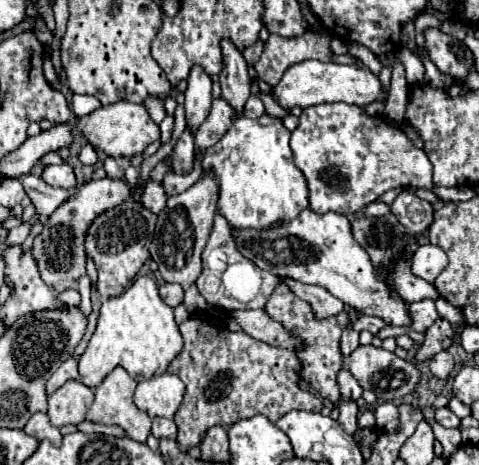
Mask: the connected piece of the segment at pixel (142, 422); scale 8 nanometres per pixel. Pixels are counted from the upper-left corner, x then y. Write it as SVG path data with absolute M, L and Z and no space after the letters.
M116 367L96 389L94 389L94 403L88 409L86 419L94 423L104 423L104 425L118 425L126 431L126 435L138 443L146 443L146 437L150 435L150 417L142 413L134 403L132 395L136 389L136 381L126 373L126 369Z

